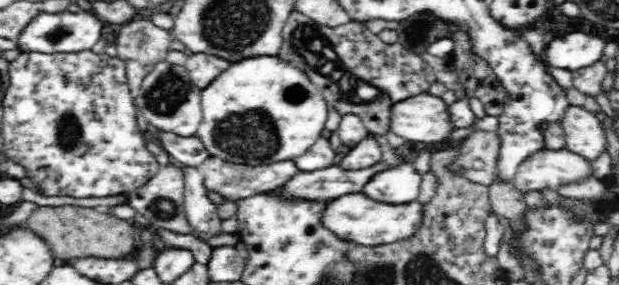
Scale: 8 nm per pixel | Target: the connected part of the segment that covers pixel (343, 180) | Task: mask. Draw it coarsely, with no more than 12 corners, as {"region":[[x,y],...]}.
{"region":[[379,161],[361,170],[338,165],[300,170],[284,191],[296,198],[335,200],[364,193]]}

